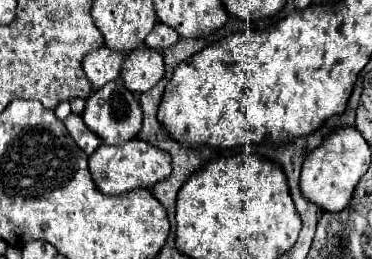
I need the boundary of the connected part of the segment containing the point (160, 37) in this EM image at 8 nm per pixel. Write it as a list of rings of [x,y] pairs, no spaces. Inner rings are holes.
[[[158,21],[156,27],[150,31],[150,35],[146,37],[144,43],[146,43],[146,47],[150,47],[154,51],[164,51],[164,49],[172,47],[178,39],[180,39],[180,35],[172,27],[168,27],[168,25]]]

